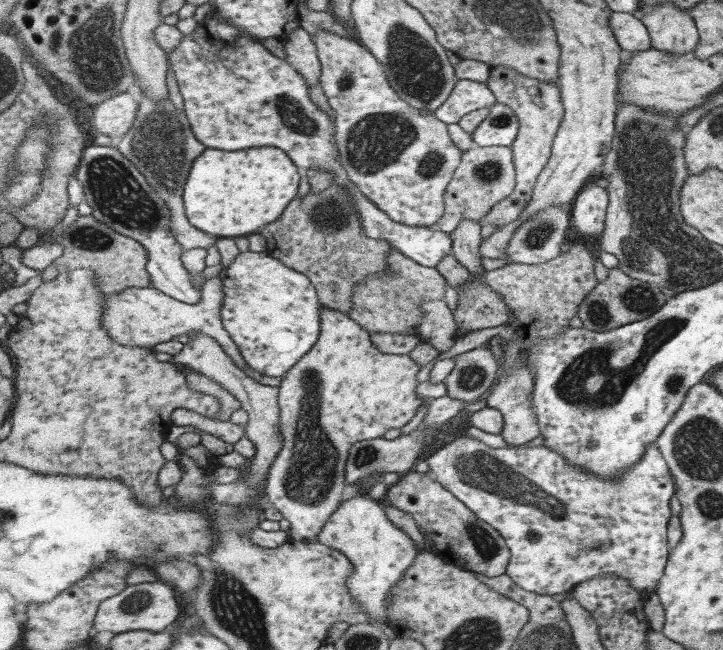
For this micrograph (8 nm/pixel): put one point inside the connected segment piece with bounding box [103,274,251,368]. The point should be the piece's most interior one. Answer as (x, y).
(139, 317)

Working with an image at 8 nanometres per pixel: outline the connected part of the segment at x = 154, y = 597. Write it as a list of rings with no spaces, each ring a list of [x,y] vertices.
[[[161,580],[127,586],[123,592],[104,600],[96,616],[94,628],[99,632],[129,632],[129,630],[149,630],[151,632],[171,631],[171,624],[177,624],[182,614],[181,602],[178,600],[173,585]]]

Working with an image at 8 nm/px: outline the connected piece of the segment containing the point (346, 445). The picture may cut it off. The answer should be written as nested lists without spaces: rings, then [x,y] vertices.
[[[321,307],[322,314],[322,334],[319,337],[318,343],[315,347],[301,360],[299,361],[286,375],[282,377],[280,383],[280,397],[279,404],[281,406],[280,424],[281,432],[285,436],[285,443],[283,443],[283,449],[281,453],[275,459],[275,462],[270,468],[270,474],[268,475],[268,484],[266,492],[268,495],[269,503],[280,511],[283,518],[287,519],[291,528],[288,533],[291,536],[291,541],[299,543],[311,543],[319,544],[319,536],[323,530],[323,527],[331,516],[339,510],[339,506],[343,504],[343,500],[346,494],[343,492],[347,488],[347,462],[350,458],[351,448],[358,442],[363,440],[373,440],[374,438],[381,438],[386,435],[387,431],[391,429],[403,429],[407,424],[410,424],[417,416],[419,410],[425,405],[426,398],[419,398],[417,396],[417,388],[419,388],[419,372],[423,370],[423,365],[417,363],[409,355],[398,355],[395,353],[386,354],[380,352],[371,340],[372,334],[363,328],[358,321],[351,319],[347,313],[343,313],[336,310],[330,310],[328,307]]]

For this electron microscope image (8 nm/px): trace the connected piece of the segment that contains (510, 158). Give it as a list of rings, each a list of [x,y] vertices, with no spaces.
[[[472,145],[464,152],[462,163],[455,171],[454,178],[446,190],[446,214],[439,220],[436,228],[449,234],[458,230],[463,219],[481,222],[494,210],[495,204],[506,199],[518,186],[518,173],[514,164],[514,148],[479,147]]]

